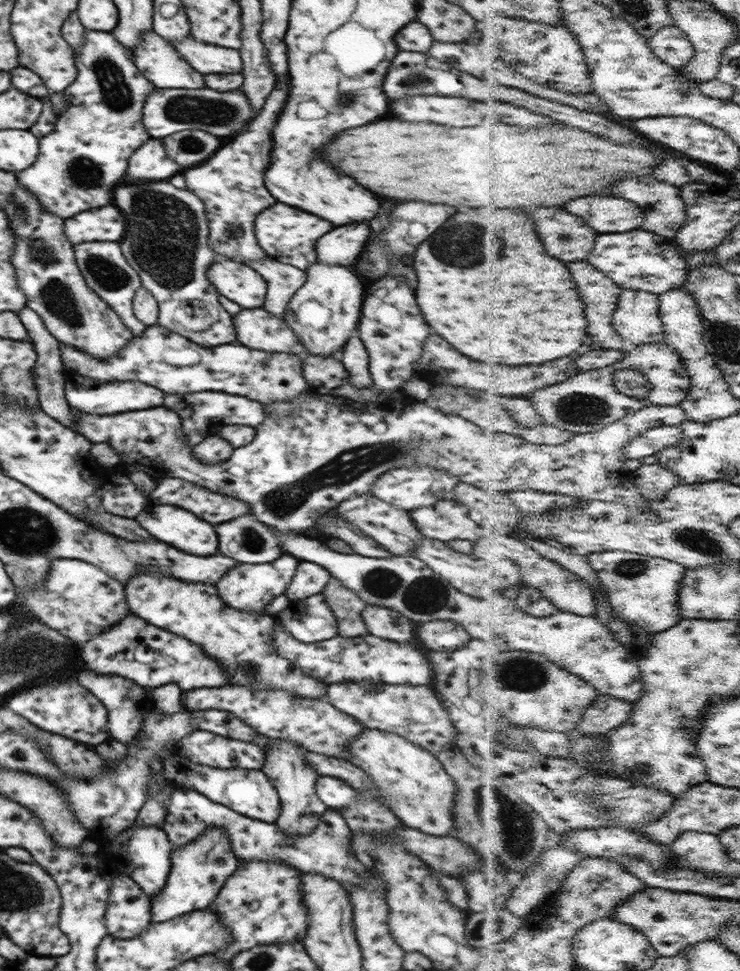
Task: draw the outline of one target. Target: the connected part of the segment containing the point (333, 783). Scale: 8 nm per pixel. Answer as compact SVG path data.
M320 777L316 782L316 795L330 809L341 811L358 802L358 792L340 778Z

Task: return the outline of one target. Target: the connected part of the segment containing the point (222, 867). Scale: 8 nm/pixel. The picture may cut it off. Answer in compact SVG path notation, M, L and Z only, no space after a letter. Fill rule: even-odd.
M211 828L204 836L180 849L172 848L171 871L166 886L151 899L151 922L166 922L194 910L206 910L238 864L236 855L230 848L228 836L220 828Z

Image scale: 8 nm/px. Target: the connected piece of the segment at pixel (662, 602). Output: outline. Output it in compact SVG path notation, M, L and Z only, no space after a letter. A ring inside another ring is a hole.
M600 551L589 557L603 584L609 588L613 607L620 617L654 633L674 629L684 620L681 602L687 566L668 558L626 551Z

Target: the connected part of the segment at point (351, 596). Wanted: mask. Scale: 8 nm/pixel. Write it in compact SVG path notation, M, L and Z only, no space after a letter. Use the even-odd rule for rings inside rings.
M331 576L321 593L336 617L338 635L356 638L369 634L361 615L367 604L353 590Z

